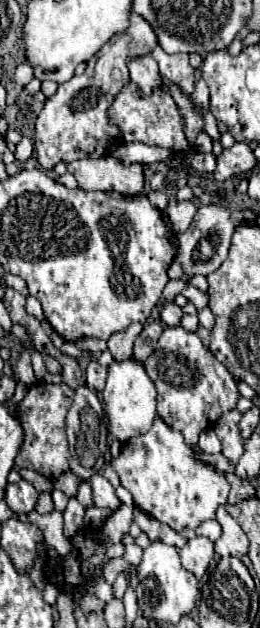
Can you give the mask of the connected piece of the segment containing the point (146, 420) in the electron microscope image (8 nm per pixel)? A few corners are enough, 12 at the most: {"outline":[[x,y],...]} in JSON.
{"outline":[[134,357],[110,363],[102,399],[120,443],[156,415],[156,387]]}

